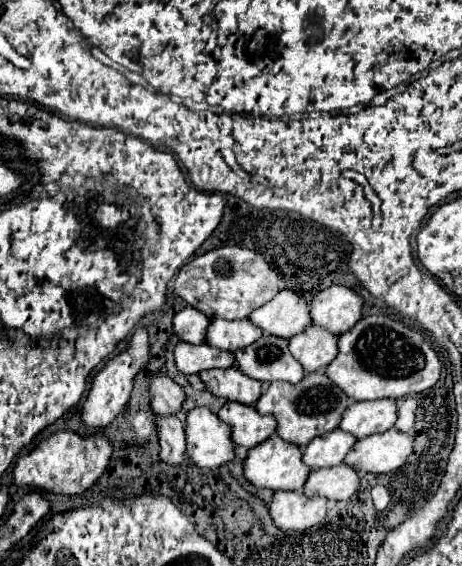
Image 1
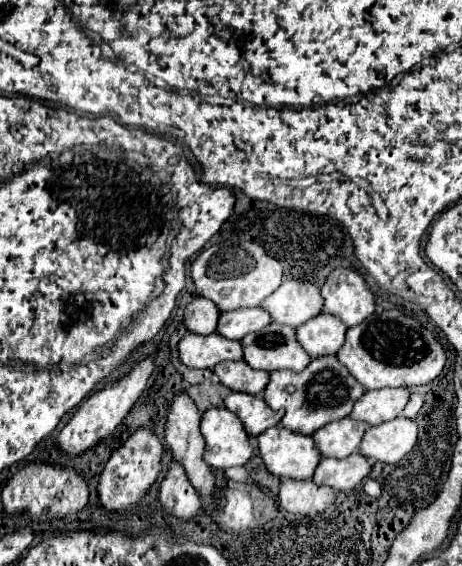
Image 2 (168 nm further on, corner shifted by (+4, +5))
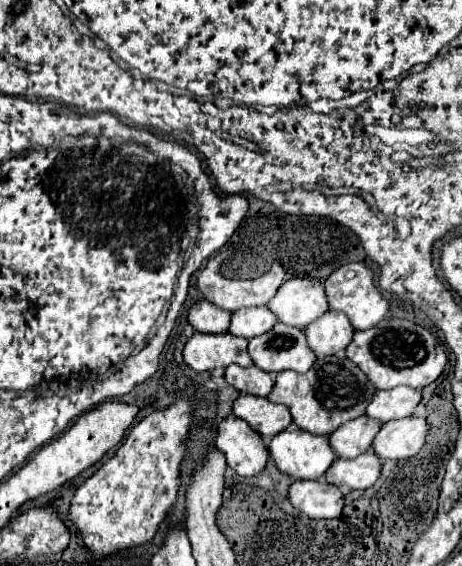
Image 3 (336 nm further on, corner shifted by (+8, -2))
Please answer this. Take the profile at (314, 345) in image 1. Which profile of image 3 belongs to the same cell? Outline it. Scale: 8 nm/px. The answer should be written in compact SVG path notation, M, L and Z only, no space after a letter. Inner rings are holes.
M328 310L324 316L310 322L304 332L308 346L316 352L316 356L328 356L346 350L354 336L354 328L348 316L336 310Z

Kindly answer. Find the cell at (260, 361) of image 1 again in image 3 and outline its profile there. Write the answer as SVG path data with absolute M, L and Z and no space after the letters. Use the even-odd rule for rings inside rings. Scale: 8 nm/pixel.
M278 322L266 334L250 340L248 352L258 368L264 372L296 370L308 372L316 360L316 354L308 348L304 330Z

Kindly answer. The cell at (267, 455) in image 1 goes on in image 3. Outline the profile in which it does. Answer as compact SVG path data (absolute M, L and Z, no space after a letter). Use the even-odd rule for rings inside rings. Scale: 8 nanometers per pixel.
M302 428L280 432L268 444L268 450L278 470L298 480L324 476L338 458L330 446L330 436L314 436Z

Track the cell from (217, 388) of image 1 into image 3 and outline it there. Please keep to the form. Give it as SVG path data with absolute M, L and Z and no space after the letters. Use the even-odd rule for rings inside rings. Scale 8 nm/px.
M232 364L226 368L226 380L242 394L256 394L256 396L268 396L274 386L272 376L260 370L258 366L242 368L238 364Z

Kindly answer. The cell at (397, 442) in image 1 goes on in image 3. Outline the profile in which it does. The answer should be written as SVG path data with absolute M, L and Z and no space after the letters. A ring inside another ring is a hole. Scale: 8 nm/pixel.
M408 416L382 424L372 448L382 460L402 460L420 452L428 436L428 422L422 416Z

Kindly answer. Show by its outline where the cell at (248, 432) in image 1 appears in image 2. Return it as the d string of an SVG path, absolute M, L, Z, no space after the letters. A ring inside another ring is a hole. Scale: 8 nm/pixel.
M230 393L224 399L224 407L240 417L246 433L252 437L278 425L284 415L284 411L268 409L268 405L264 405L260 395L248 395L248 393Z

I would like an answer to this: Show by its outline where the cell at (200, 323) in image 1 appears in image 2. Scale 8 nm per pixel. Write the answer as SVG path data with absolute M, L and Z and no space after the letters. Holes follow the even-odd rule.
M196 297L184 311L184 325L196 335L210 335L216 331L216 321L220 311L216 305L204 297Z

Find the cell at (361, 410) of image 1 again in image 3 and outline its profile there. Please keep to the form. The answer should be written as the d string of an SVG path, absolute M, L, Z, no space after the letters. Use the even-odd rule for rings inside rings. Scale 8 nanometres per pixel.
M396 386L390 390L378 390L366 414L376 420L390 422L390 420L412 416L420 402L422 402L420 390L408 386Z

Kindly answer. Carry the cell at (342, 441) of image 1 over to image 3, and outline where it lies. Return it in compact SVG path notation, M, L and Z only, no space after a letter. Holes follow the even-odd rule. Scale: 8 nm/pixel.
M360 416L356 420L350 420L348 424L342 424L336 432L332 432L330 444L340 458L356 458L366 450L370 450L372 440L380 432L380 428L382 428L380 420Z

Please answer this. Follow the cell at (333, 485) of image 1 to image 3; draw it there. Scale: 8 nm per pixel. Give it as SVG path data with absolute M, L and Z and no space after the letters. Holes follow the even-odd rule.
M374 452L358 458L338 458L326 472L326 480L344 490L366 490L374 486L382 470L382 460Z

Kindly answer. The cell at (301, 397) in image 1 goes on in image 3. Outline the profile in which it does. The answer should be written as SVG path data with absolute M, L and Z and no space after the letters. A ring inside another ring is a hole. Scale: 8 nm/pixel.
M324 356L314 362L308 374L298 374L294 370L278 372L268 398L286 404L298 428L308 432L310 428L320 428L314 434L332 434L344 422L362 416L366 412L366 406L372 402L374 392L374 384L360 368L356 368L352 360L348 360L346 356Z

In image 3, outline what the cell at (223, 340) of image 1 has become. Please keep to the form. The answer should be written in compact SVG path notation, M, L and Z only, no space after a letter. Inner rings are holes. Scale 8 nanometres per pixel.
M268 306L240 308L232 316L230 332L236 334L236 336L254 338L254 336L260 336L260 334L268 332L276 322L278 322L278 318L270 312Z

